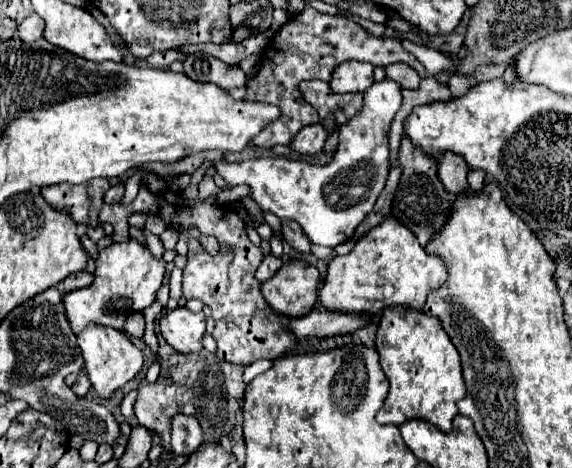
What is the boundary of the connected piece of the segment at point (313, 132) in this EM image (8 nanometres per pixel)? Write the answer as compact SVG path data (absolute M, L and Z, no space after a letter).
M317 122L317 124L301 128L299 134L295 136L295 140L291 142L291 146L301 154L313 156L313 154L319 154L323 150L327 136L329 136L329 132L325 130L325 126L321 122Z

